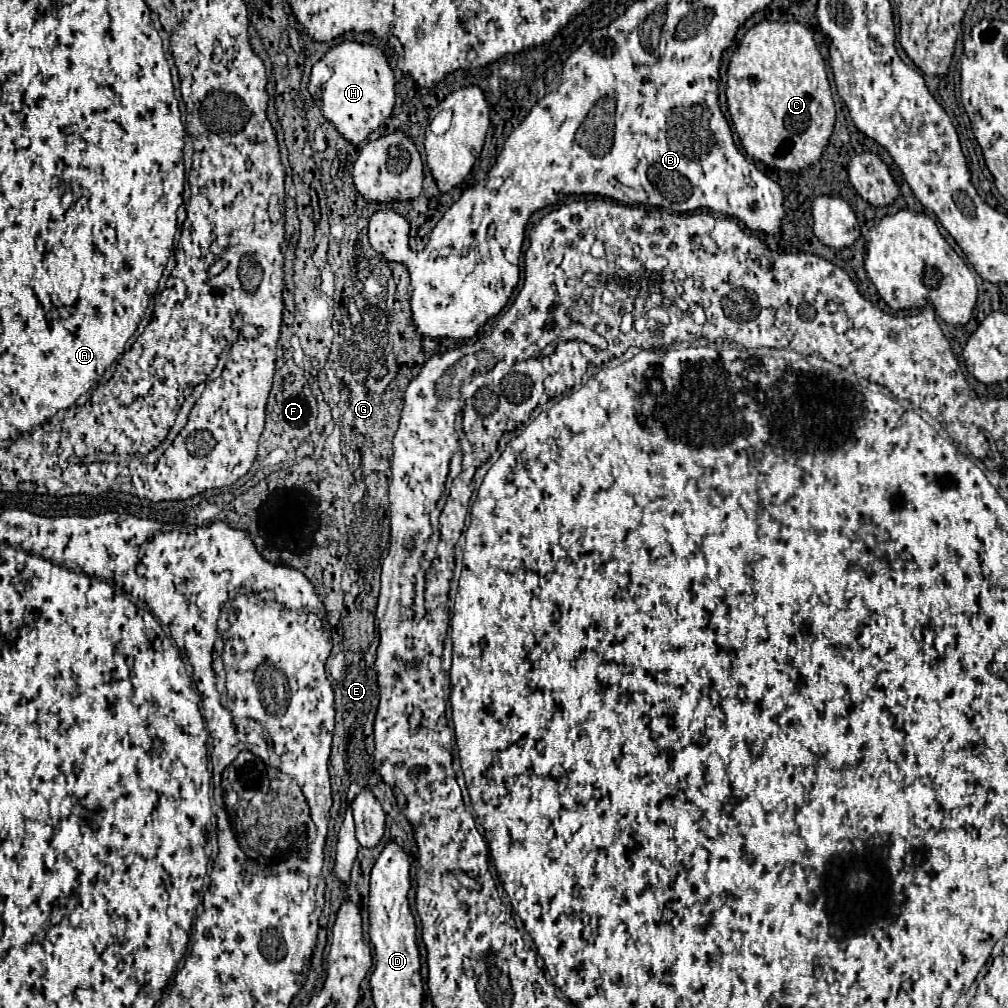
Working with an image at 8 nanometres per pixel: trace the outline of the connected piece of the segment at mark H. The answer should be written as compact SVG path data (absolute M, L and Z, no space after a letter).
M343 41L343 43L339 43L329 53L325 53L323 59L319 59L313 65L307 91L311 95L319 97L319 105L321 105L323 117L351 145L363 143L377 127L381 127L387 121L387 117L391 115L391 109L395 105L395 77L393 77L393 71L389 67L387 59L383 57L383 53L377 47L373 47L373 45L361 45L361 43L355 43L355 41Z

